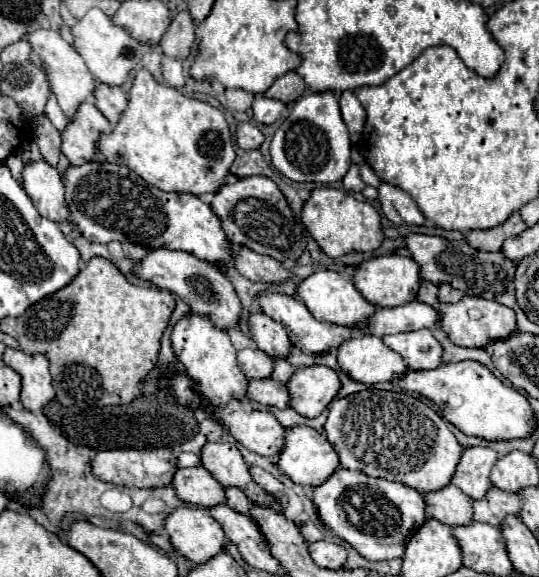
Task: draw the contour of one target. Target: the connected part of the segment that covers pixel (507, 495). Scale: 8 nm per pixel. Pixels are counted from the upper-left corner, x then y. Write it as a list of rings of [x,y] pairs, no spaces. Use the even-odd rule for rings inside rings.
[[[490,487],[482,499],[472,501],[472,511],[474,511],[474,521],[492,523],[494,527],[500,527],[504,515],[508,513],[516,515],[520,511],[520,497],[512,491]]]

